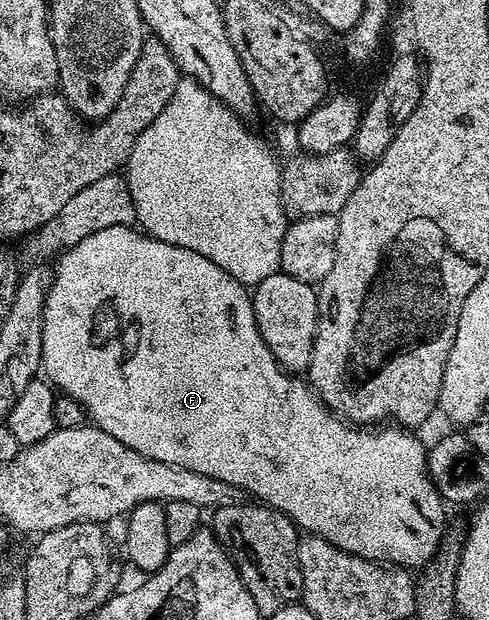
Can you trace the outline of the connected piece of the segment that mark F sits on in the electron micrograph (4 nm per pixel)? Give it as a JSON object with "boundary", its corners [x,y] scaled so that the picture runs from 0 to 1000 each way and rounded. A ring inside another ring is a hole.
{"boundary":[[[264,363],[196,373],[133,403],[117,419],[119,429],[106,434],[102,466],[94,473],[86,503],[82,589],[90,602],[94,595],[92,606],[100,619],[121,635],[164,650],[178,674],[198,692],[229,702],[229,708],[245,708],[254,721],[270,721],[270,727],[303,740],[319,740],[327,747],[360,753],[384,753],[384,760],[405,760],[409,766],[450,773],[450,779],[479,782],[497,797],[511,800],[513,795],[519,800],[513,803],[526,805],[534,813],[571,821],[611,855],[658,866],[703,889],[726,892],[730,898],[796,908],[806,915],[828,915],[838,921],[861,919],[873,906],[888,903],[888,890],[916,858],[914,816],[871,756],[873,719],[863,719],[838,700],[845,697],[830,689],[726,689],[683,671],[616,606],[587,602],[573,592],[573,585],[564,585],[556,566],[548,566],[548,553],[540,553],[524,527],[519,487],[505,461],[474,450],[474,444],[466,444],[458,431],[442,431],[434,418],[417,418],[417,411],[401,411],[401,405],[384,405],[317,382],[301,382],[297,376]]]}

